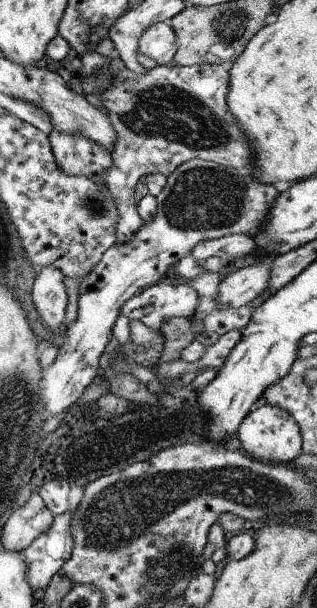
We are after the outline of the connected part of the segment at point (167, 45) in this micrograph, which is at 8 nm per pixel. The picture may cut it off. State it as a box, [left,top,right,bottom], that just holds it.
[139,23,178,65]

